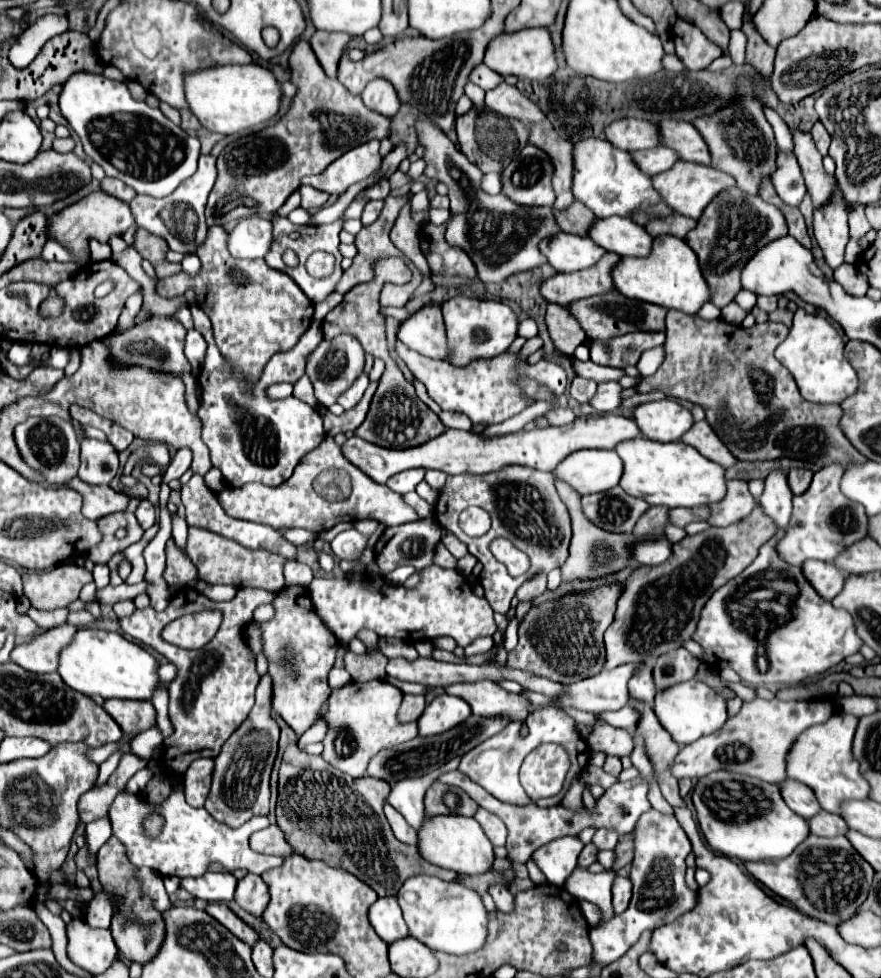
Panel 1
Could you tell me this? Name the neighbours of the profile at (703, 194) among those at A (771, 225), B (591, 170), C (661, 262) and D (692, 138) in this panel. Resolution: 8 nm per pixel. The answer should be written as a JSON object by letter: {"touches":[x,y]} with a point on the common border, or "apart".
{"A":{"touches":[713,199]},"B":{"touches":[657,189]},"C":"apart","D":{"touches":[695,162]}}

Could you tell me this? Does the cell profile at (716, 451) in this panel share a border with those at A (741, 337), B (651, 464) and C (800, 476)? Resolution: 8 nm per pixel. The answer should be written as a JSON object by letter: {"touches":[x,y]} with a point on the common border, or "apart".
{"A":{"touches":[722,440]},"B":{"touches":[703,454]},"C":"apart"}

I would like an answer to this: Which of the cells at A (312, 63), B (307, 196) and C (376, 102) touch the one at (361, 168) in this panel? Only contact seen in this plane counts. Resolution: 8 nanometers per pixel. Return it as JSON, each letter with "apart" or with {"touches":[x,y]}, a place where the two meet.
{"A":{"touches":[339,157]},"B":{"touches":[315,188]},"C":"apart"}

